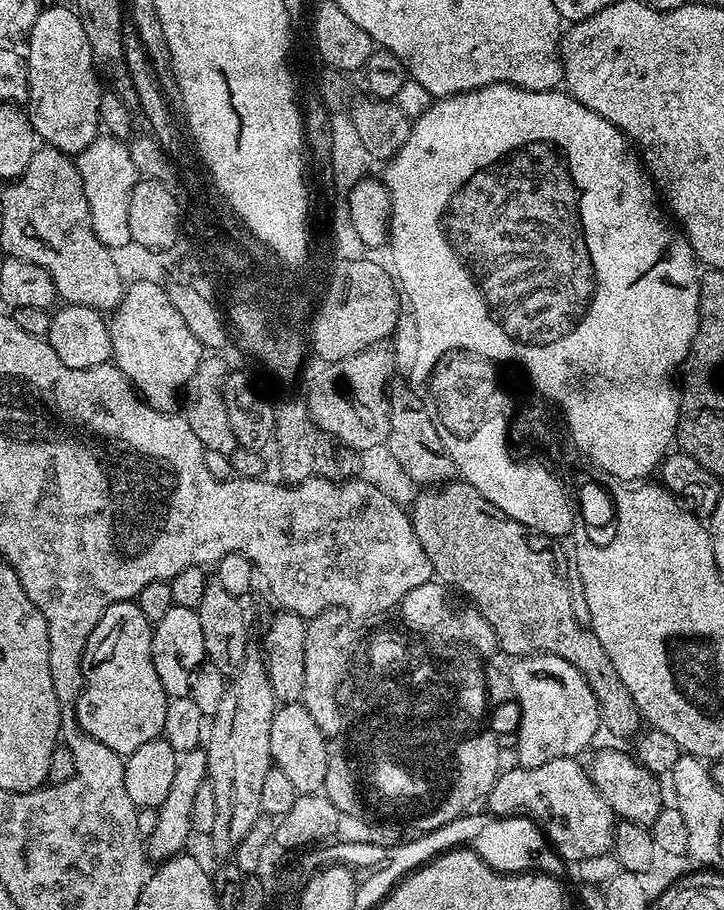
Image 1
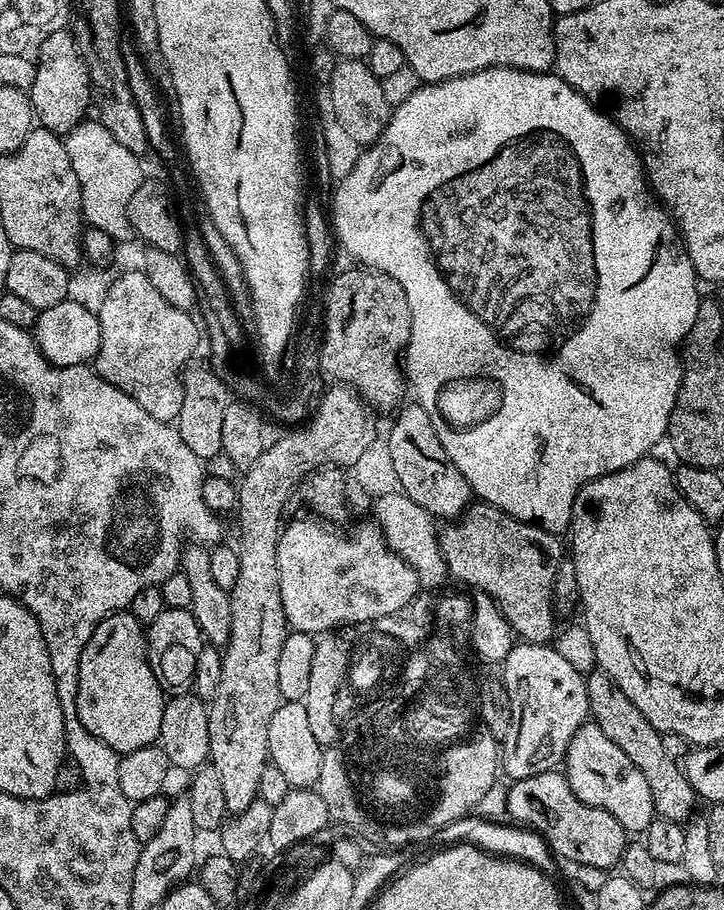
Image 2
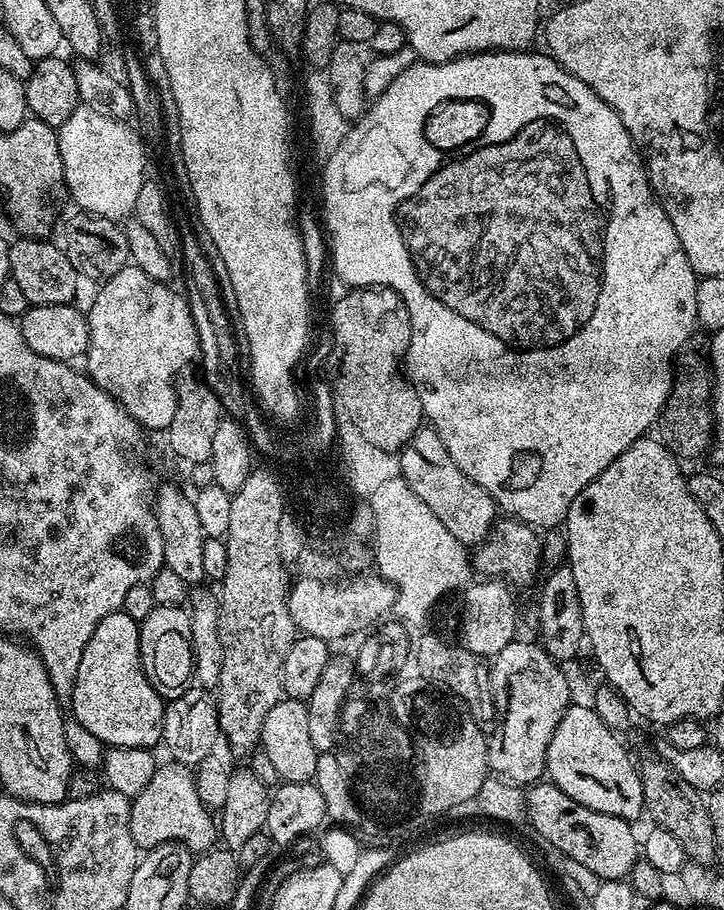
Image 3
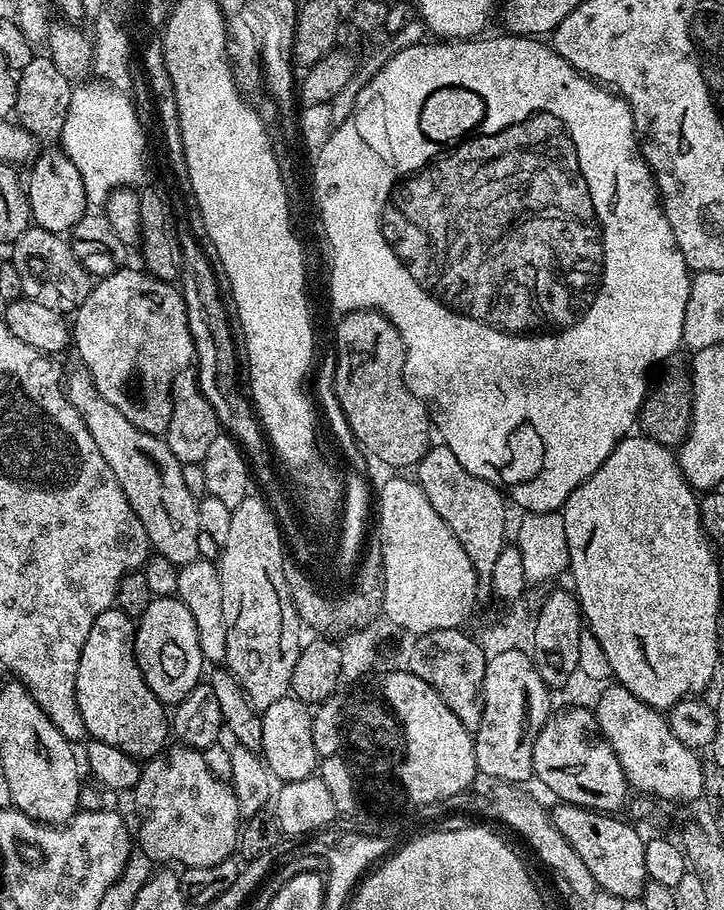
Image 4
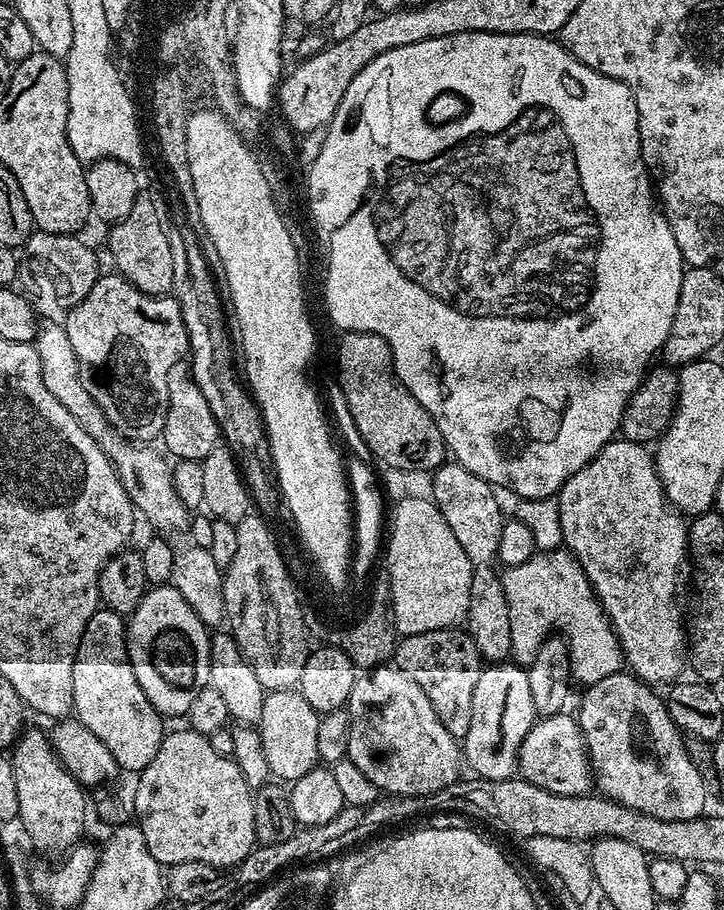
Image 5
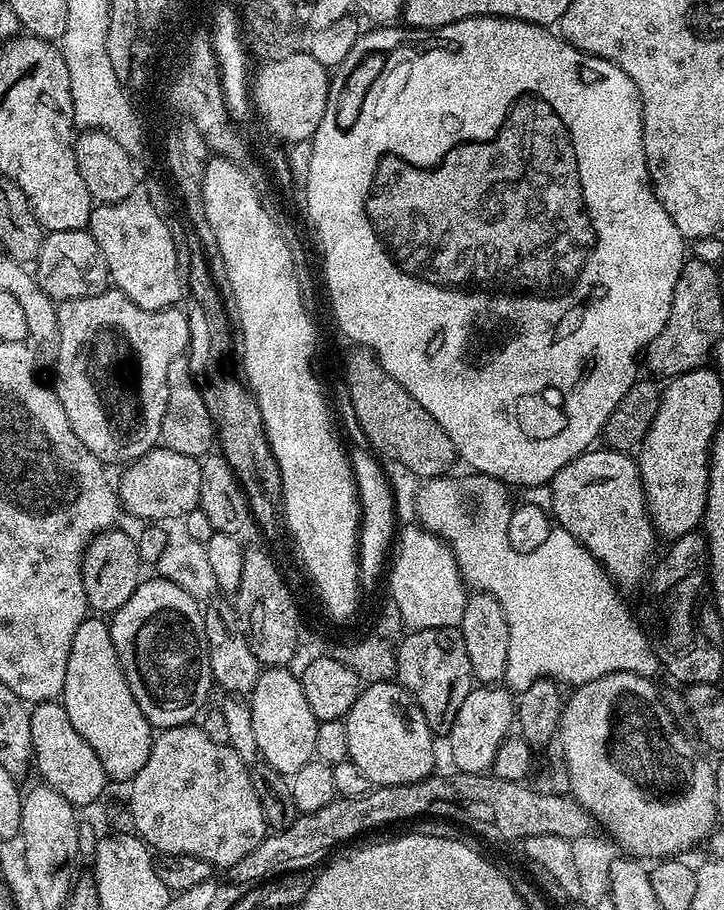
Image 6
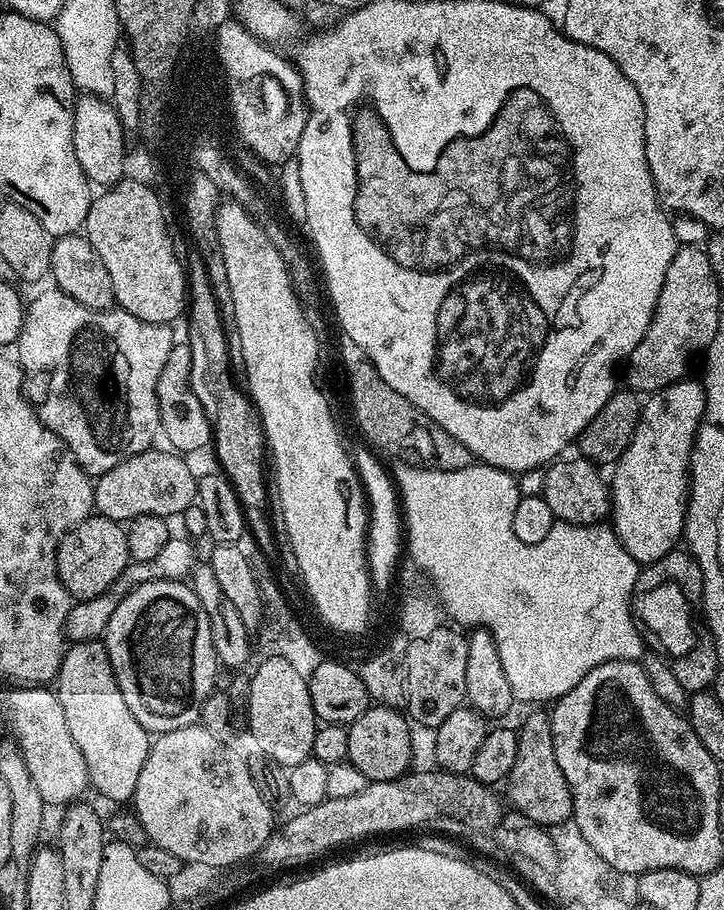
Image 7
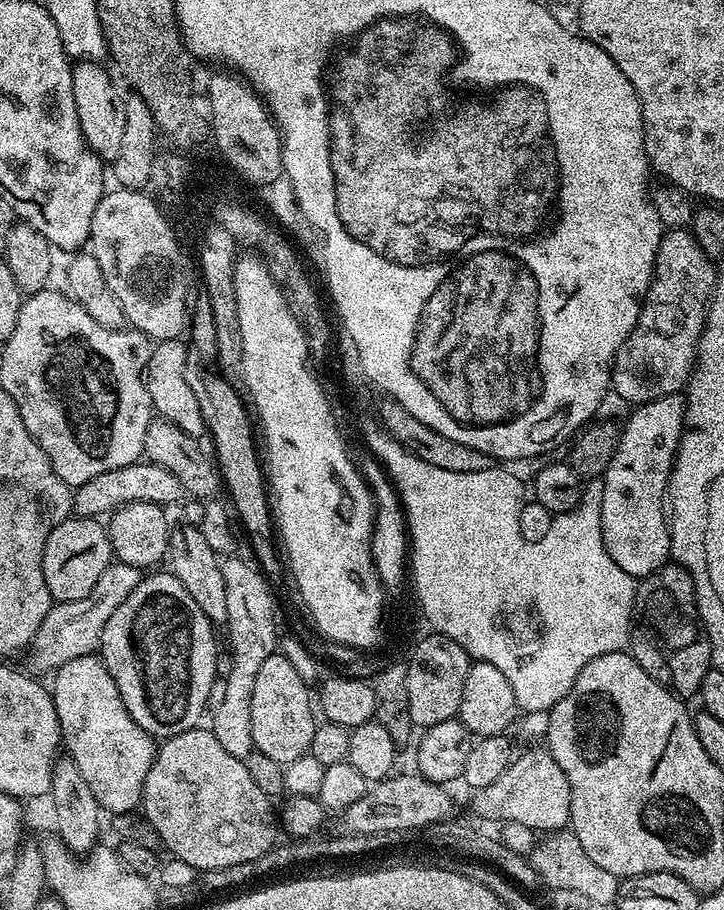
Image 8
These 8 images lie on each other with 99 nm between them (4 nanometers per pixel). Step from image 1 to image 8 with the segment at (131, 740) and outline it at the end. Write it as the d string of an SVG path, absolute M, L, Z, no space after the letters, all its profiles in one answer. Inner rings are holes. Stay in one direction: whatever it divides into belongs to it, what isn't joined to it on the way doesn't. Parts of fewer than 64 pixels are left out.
M95 655L74 658L72 664L56 669L51 680L63 747L90 786L90 794L105 813L136 812L144 799L146 774L156 757L157 741L130 718L110 670Z

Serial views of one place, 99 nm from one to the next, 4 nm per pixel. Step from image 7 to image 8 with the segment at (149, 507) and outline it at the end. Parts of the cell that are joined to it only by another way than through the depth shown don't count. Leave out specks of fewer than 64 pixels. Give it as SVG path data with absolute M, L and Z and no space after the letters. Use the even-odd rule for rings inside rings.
M137 462L118 470L106 471L98 474L88 482L73 491L73 513L80 517L92 519L102 518L116 511L122 505L132 504L134 501L148 501L161 506L175 505L184 491L179 479L166 468L149 462ZM105 514L105 516L103 516Z

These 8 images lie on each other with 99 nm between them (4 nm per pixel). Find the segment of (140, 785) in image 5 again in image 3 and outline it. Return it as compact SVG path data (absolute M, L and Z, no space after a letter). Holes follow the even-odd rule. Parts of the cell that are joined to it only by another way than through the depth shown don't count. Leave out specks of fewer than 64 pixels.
M175 762L161 763L142 794L131 797L130 834L141 849L159 844L185 844L193 854L209 851L218 840L218 824L198 794L193 769Z

